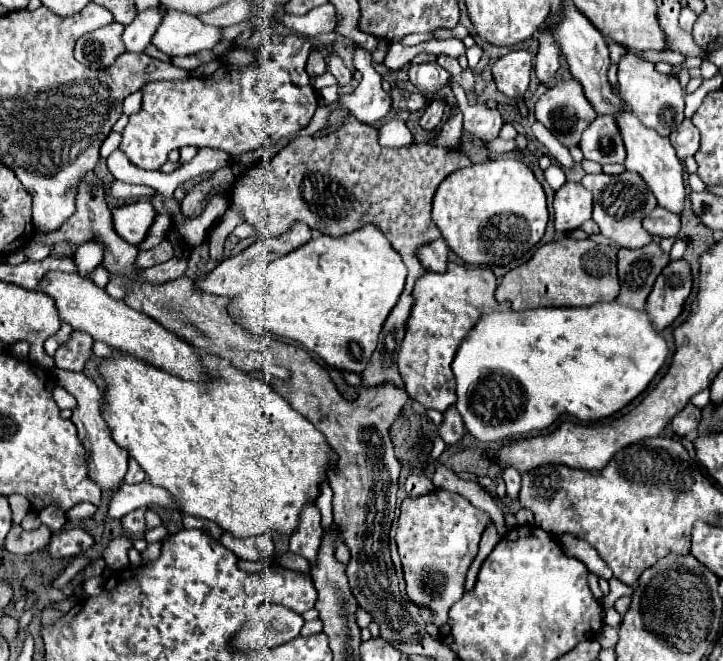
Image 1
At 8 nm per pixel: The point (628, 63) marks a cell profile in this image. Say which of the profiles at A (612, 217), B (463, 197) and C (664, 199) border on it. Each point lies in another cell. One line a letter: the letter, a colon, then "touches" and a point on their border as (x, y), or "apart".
A: apart
B: apart
C: touches (644, 124)

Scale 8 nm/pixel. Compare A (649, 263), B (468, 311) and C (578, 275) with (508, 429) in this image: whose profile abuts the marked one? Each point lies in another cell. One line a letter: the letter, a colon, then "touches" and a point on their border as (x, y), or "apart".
A: touches (628, 306)
B: touches (460, 344)
C: touches (562, 306)

